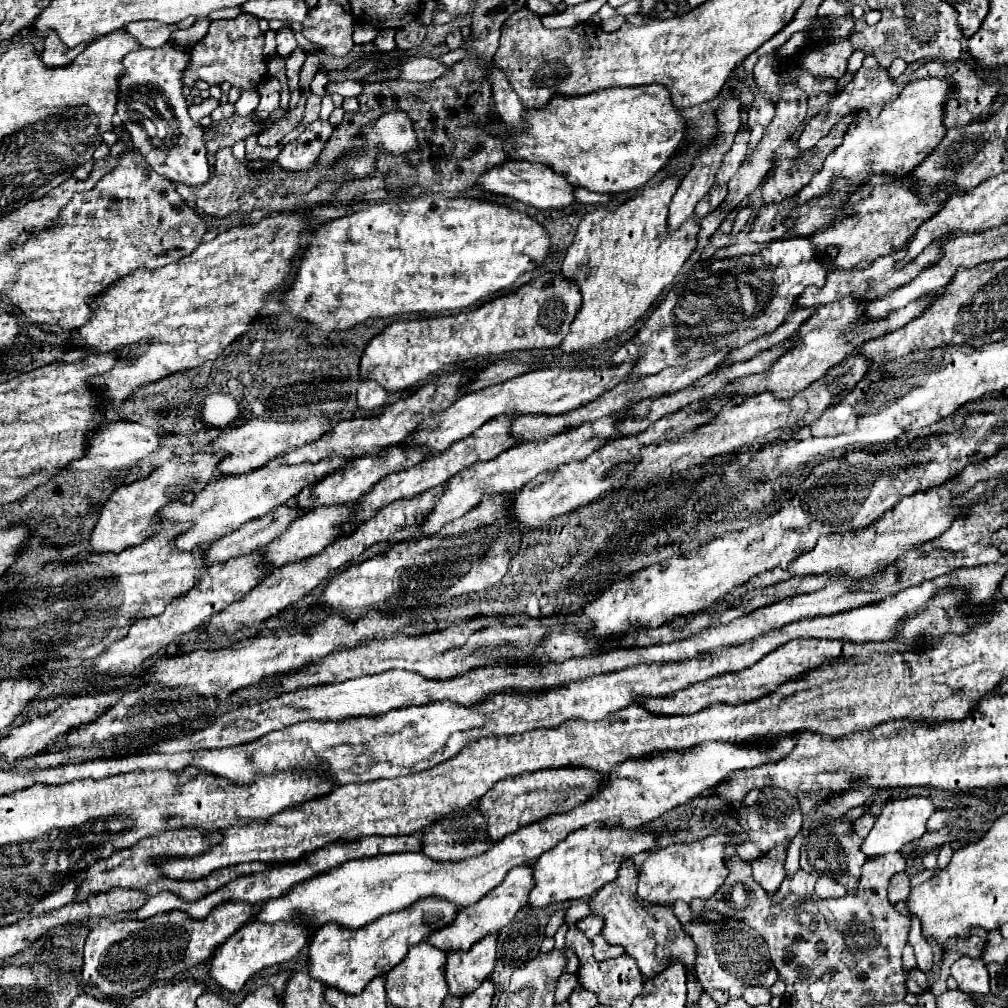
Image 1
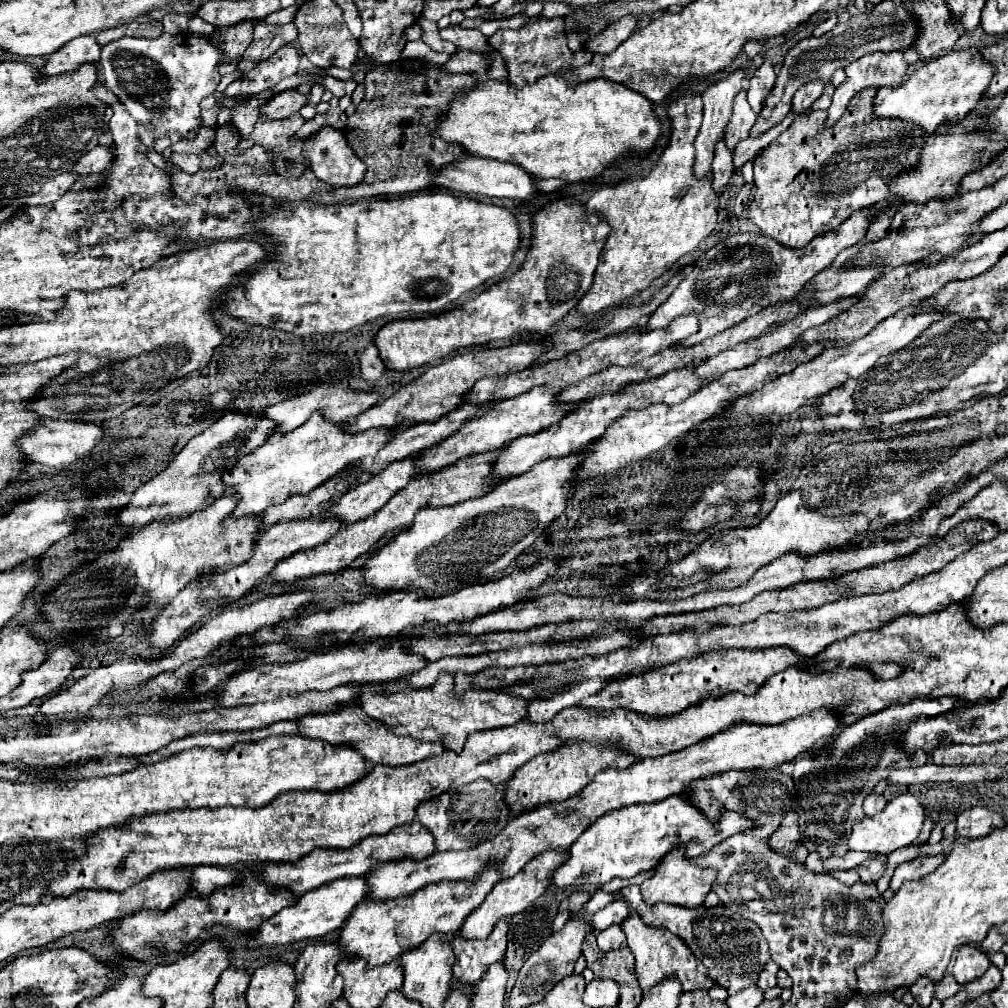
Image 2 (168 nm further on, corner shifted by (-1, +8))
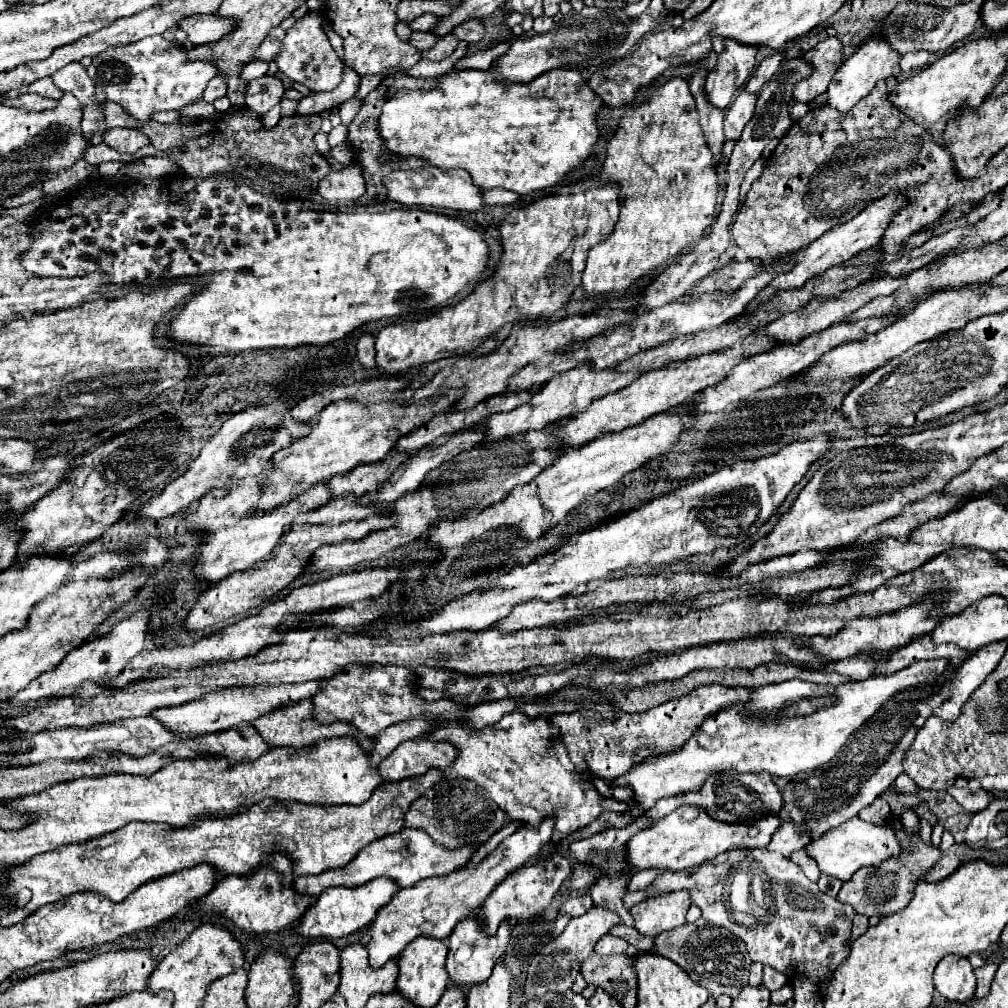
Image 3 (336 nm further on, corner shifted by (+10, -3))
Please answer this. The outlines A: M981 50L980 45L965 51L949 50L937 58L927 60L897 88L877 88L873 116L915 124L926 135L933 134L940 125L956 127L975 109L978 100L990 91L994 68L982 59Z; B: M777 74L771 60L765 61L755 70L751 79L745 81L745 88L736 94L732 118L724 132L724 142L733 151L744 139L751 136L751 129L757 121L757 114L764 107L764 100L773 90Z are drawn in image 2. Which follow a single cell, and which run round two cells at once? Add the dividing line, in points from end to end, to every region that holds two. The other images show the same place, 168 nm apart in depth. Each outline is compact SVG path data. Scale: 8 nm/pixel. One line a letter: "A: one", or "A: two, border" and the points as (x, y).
A: one
B: two, border (745, 88), (747, 102), (757, 113)

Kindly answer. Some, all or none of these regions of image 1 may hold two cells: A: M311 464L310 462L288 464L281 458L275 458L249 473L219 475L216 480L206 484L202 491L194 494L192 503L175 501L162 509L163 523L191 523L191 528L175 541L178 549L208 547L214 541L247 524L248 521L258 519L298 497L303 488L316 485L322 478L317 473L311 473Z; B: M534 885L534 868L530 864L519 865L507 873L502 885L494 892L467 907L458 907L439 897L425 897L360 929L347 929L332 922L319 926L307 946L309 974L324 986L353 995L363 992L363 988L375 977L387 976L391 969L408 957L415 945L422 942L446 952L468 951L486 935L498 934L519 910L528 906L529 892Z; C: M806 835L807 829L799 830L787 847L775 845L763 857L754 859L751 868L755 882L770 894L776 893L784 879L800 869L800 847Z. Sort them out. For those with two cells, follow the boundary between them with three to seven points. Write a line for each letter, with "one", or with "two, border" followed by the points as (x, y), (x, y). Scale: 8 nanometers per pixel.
A: one
B: two, border (462, 908), (456, 913), (450, 924), (434, 931), (426, 939), (427, 941)
C: two, border (787, 847), (784, 863), (787, 877)

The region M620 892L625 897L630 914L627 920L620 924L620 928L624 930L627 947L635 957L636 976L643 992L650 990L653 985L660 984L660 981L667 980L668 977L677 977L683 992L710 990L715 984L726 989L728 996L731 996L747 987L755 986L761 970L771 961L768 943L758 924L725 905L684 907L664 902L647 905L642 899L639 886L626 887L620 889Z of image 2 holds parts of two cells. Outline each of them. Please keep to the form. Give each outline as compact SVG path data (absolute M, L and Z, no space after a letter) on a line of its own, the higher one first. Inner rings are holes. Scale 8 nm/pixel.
M639 886L626 887L620 889L620 892L624 895L625 902L642 918L642 922L655 928L669 929L680 940L684 940L694 956L702 961L712 982L726 989L728 996L755 986L761 970L771 961L768 943L758 924L725 905L684 907L664 902L647 905L642 899Z
M627 904L630 916L620 924L626 935L626 944L635 957L635 971L639 985L643 992L647 992L653 985L668 977L677 977L680 980L683 992L691 992L696 989L710 990L714 982L708 976L708 972L702 961L694 956L684 940L680 940L675 933L666 928L655 928L644 922L634 909Z

